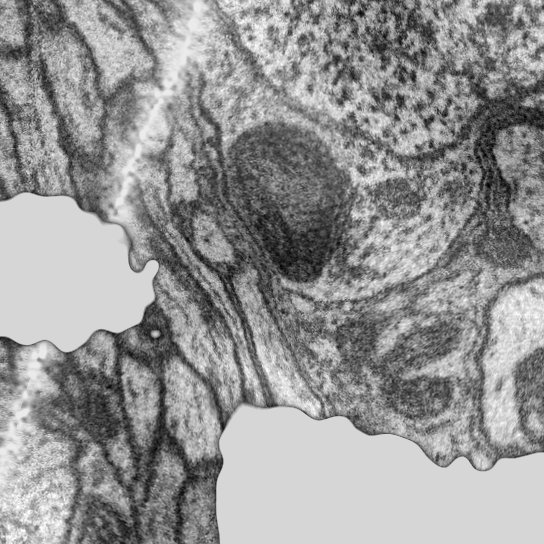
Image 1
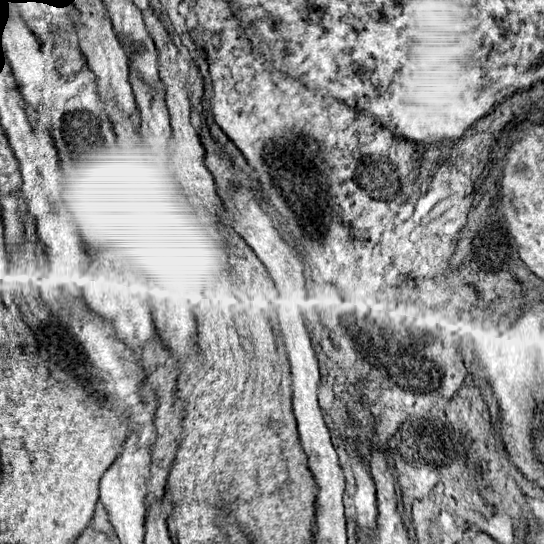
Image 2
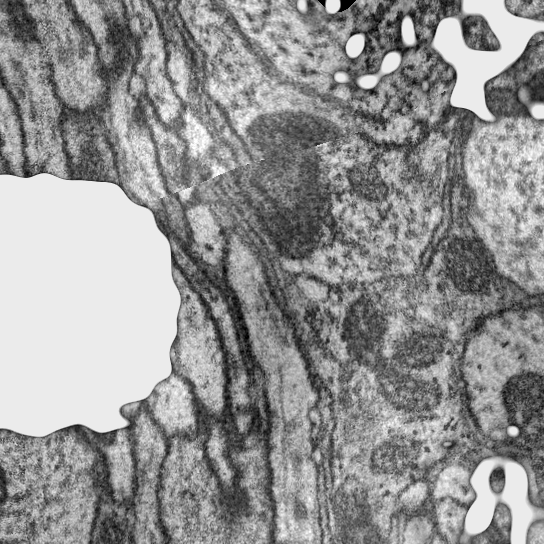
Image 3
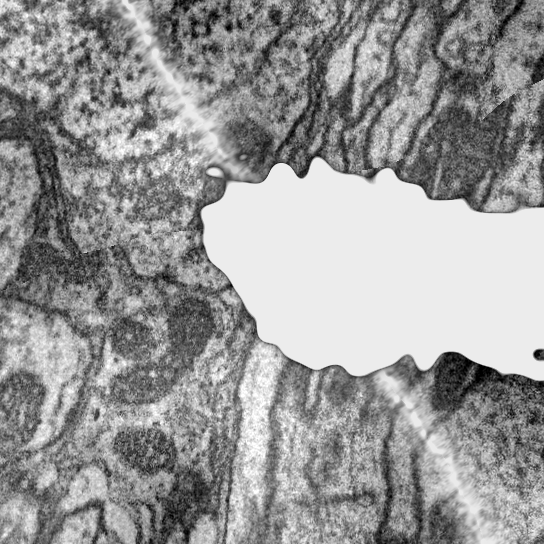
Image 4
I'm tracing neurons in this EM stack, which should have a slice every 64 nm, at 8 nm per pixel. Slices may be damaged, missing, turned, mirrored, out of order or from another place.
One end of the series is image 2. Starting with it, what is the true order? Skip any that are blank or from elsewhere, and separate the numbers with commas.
2, 4, 3, 1

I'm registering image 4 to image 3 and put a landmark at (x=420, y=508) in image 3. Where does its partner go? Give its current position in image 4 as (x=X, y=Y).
(x=124, y=510)

